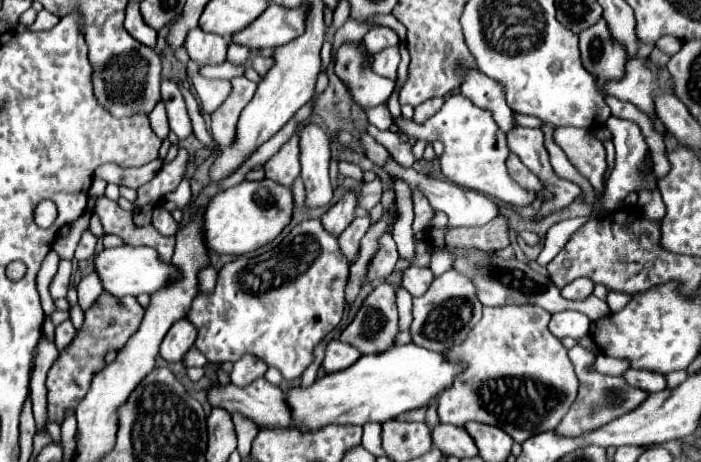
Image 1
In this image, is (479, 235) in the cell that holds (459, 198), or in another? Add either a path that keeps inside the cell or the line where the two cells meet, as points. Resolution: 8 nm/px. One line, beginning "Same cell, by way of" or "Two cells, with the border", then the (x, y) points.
Two cells, with the border (433, 211), (444, 212), (448, 217), (448, 224), (453, 227), (483, 226), (488, 222), (494, 221), (496, 216), (503, 213)

